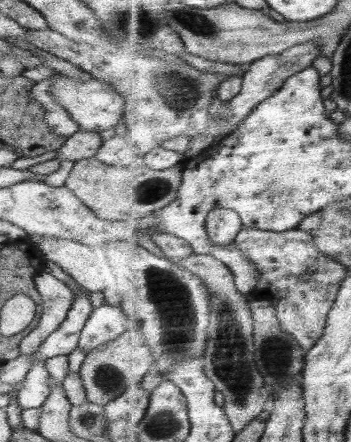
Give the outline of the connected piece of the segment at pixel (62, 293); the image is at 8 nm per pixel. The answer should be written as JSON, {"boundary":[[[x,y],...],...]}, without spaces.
{"boundary":[[[50,273],[35,274],[34,284],[42,297],[40,322],[19,344],[20,353],[32,358],[43,341],[59,330],[74,300],[72,289]]]}

